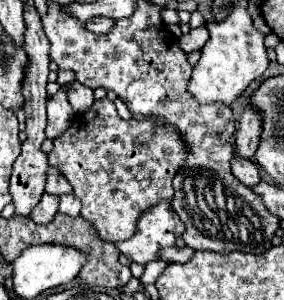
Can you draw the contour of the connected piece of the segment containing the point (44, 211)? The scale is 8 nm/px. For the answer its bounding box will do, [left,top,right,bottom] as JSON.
[31,194,59,224]

